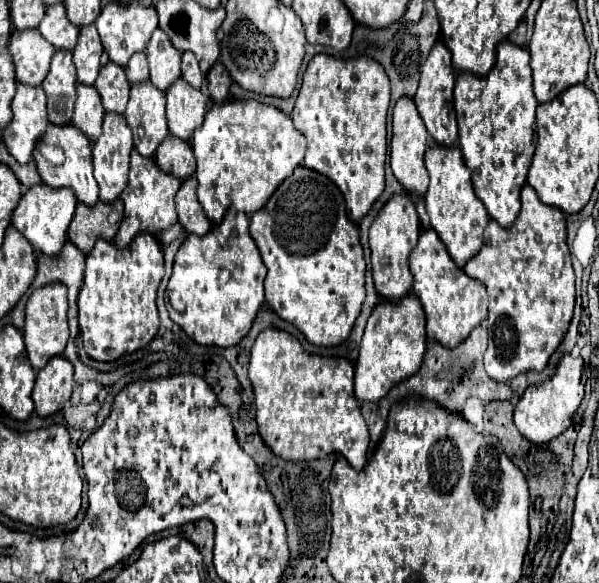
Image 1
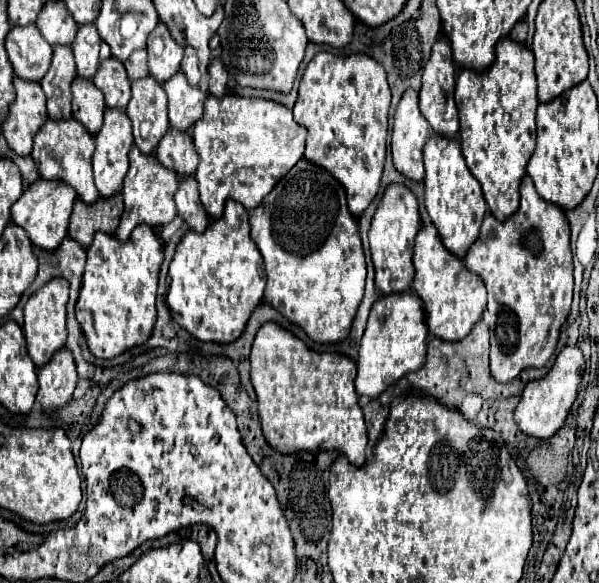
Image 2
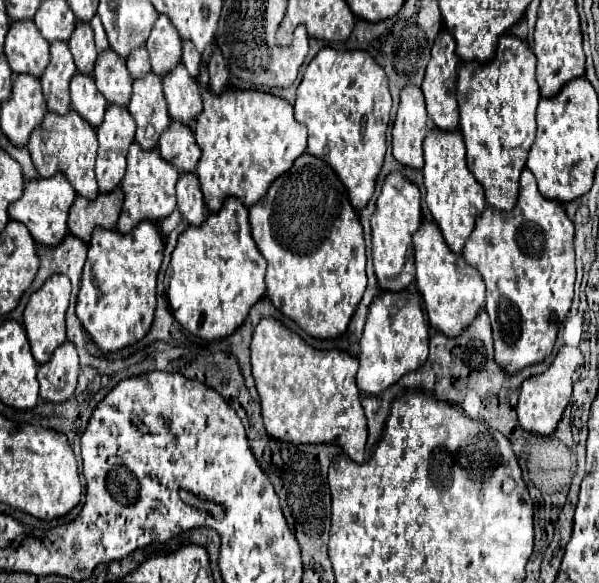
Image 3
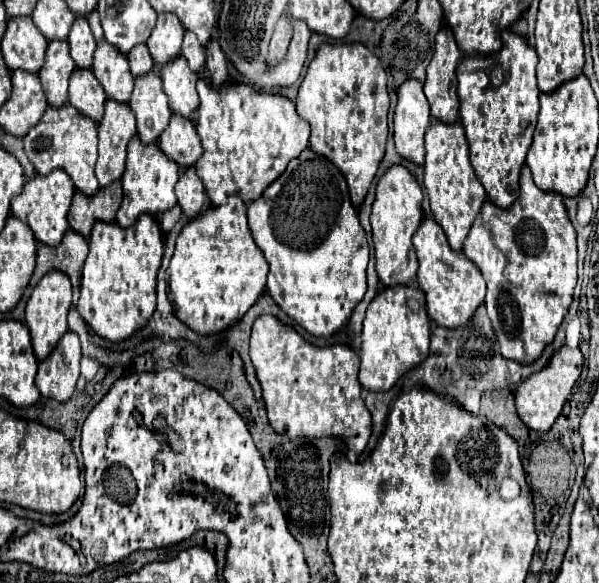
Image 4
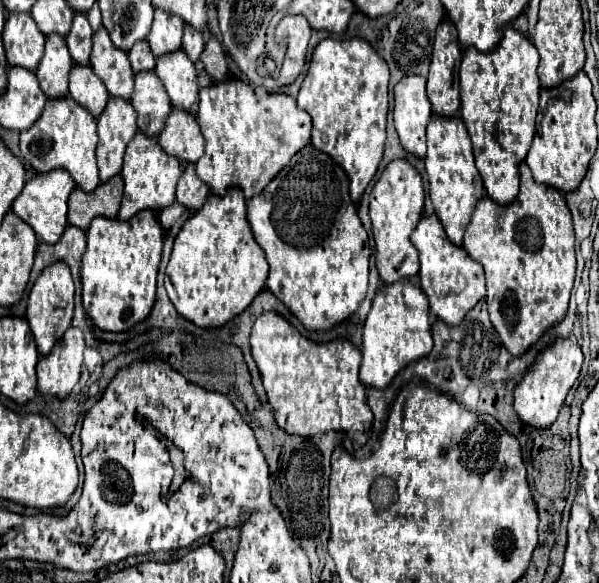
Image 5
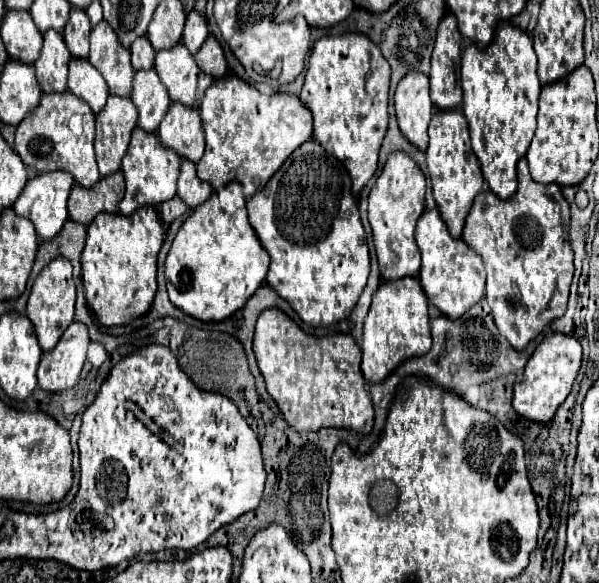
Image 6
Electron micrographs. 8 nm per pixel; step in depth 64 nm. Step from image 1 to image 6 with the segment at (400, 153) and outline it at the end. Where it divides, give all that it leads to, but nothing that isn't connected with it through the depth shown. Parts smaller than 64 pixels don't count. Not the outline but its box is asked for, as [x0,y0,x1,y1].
[394,72,434,150]

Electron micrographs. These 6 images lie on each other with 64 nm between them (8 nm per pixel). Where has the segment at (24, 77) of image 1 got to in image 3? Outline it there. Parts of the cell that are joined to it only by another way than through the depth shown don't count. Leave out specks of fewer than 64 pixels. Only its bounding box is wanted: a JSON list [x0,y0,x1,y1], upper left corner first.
[4,20,50,76]

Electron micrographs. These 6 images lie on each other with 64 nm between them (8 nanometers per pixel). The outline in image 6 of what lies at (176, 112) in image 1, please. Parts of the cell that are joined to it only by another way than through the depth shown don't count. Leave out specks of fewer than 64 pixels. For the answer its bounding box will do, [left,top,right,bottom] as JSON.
[154,42,198,106]

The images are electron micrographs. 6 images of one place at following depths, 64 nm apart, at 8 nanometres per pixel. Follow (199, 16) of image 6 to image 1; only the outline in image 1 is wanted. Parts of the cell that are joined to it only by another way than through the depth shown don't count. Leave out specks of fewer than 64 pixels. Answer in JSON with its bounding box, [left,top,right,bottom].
[182,52,202,88]

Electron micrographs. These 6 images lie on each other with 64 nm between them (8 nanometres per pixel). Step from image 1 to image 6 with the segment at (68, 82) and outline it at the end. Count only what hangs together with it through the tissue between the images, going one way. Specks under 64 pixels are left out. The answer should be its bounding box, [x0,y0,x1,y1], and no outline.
[34,30,72,92]

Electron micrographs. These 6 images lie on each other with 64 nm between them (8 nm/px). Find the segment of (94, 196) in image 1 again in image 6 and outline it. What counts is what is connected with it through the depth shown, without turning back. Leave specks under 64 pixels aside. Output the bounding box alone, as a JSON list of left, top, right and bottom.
[14,90,100,188]

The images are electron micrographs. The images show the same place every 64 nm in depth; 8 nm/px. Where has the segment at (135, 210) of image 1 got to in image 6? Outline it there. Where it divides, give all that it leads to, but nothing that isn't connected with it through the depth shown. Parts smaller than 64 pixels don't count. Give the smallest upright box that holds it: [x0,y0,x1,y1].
[120,126,182,214]

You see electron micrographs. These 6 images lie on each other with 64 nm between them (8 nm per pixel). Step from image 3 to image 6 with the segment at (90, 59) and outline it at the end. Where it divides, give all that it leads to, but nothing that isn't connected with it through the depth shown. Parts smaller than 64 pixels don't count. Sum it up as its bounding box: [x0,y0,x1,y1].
[64,8,92,58]

